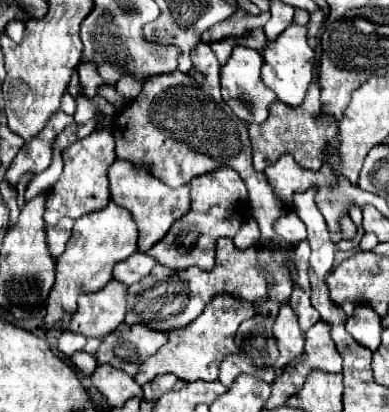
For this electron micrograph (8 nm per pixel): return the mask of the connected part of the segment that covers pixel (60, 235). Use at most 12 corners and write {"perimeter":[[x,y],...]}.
{"perimeter":[[67,217],[47,227],[53,257],[65,251],[73,221]]}

